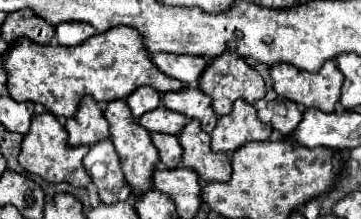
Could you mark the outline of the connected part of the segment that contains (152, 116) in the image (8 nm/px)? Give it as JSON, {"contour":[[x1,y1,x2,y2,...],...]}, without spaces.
{"contour":[[158,107,150,113,144,113,140,117,140,125,148,131,160,131,160,133,170,133,178,135,180,129,186,125,186,117,176,111,168,111,166,107]]}

